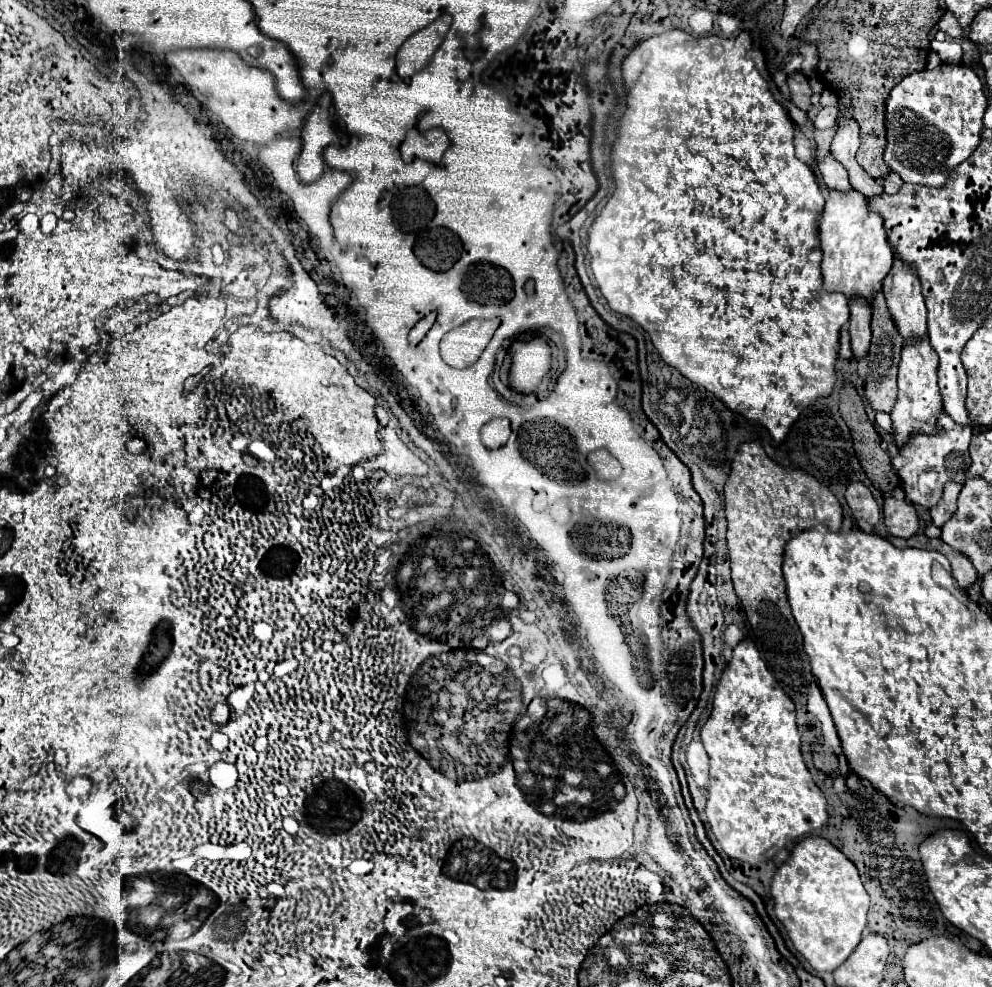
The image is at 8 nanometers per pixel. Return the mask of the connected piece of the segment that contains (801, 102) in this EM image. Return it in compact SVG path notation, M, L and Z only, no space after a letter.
M795 71L787 77L787 85L789 85L789 93L791 93L791 101L803 109L803 111L809 111L811 109L811 97L813 97L813 91L811 91L811 85L809 85L809 79L803 71Z

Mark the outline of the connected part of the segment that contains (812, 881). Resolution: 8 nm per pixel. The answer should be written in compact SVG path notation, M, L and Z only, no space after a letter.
M823 837L803 839L771 881L775 915L785 925L795 949L815 971L835 971L861 941L867 925L869 895L859 871L833 843Z

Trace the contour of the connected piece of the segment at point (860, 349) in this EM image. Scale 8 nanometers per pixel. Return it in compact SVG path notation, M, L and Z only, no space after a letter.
M849 301L849 307L849 333L853 355L855 359L863 359L869 355L871 347L871 305L865 305L865 301Z

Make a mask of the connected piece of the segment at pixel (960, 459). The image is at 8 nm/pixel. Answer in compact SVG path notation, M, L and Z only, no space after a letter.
M945 413L941 415L941 421L937 425L941 425L945 433L913 437L913 441L909 441L909 445L905 445L899 451L907 459L907 465L901 469L901 477L905 483L905 495L907 499L911 499L913 503L925 509L933 509L941 501L943 489L949 481L957 481L963 485L967 481L967 473L971 467L969 443L973 437L973 429L967 425L957 425Z

